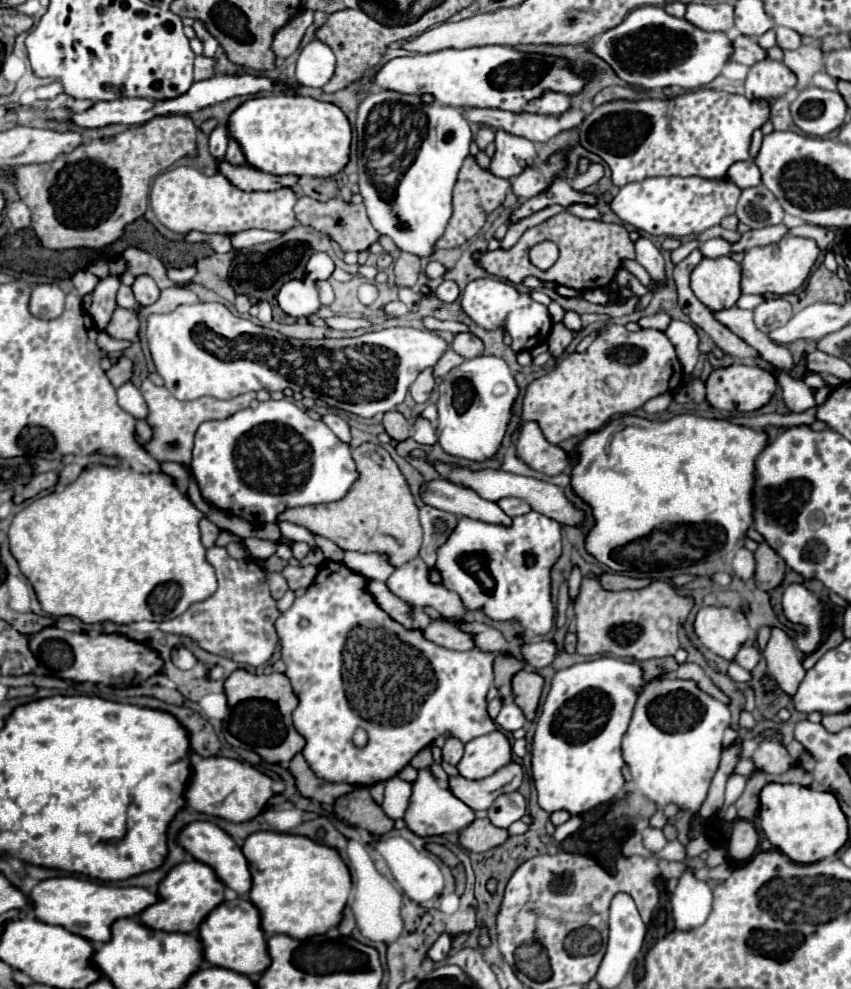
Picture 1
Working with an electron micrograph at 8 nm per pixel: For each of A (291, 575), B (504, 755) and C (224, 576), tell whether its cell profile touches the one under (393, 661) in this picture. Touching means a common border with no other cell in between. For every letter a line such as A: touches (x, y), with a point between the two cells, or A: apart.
A: touches (313, 578)
B: touches (480, 735)
C: touches (276, 631)

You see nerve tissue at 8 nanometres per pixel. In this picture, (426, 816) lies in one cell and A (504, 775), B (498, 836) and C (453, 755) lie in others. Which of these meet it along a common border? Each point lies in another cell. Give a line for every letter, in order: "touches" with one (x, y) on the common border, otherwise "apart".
A: touches (461, 800)
B: touches (467, 825)
C: apart

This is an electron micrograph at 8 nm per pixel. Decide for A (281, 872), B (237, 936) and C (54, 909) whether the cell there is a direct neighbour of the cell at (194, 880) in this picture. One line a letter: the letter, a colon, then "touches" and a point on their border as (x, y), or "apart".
A: apart
B: touches (207, 914)
C: touches (148, 905)

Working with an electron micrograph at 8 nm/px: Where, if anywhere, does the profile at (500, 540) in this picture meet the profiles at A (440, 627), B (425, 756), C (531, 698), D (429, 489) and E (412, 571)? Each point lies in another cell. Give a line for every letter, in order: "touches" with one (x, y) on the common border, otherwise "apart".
A: apart
B: apart
C: apart
D: touches (485, 521)
E: touches (457, 595)

